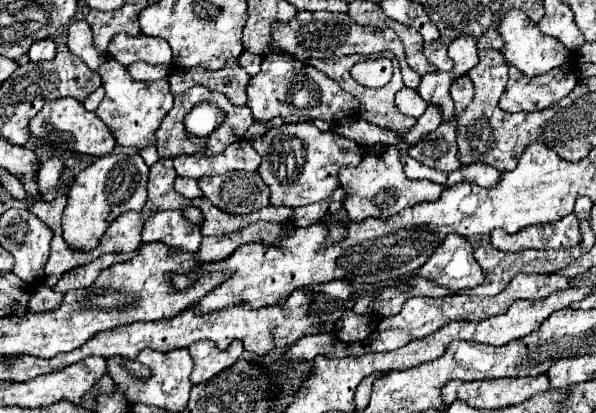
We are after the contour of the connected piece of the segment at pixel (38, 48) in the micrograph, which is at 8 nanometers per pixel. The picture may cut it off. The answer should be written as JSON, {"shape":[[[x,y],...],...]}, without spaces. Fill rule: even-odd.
{"shape":[[[53,39],[35,41],[29,49],[29,59],[31,61],[49,61],[53,57],[55,57],[55,41]]]}

